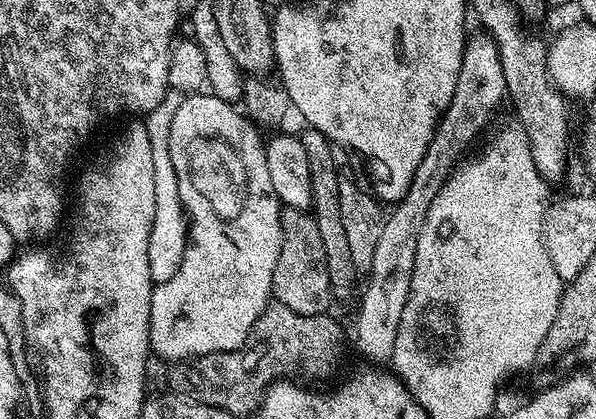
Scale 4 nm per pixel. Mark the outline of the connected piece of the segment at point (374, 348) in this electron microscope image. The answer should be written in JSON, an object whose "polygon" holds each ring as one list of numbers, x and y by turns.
{"polygon":[[479,33,473,38,471,35,465,45,452,102,447,112,440,117,436,134,428,145,426,156,420,161,420,167,412,178,406,196,395,203,385,217,382,237,374,248,372,268,366,274,368,283,365,286,363,283,362,293,358,298,360,307,356,310,356,350,372,362,387,363,394,354,398,328,402,324,402,312,406,312,406,300,410,296,418,236,422,232,422,224,434,196,438,196,438,192,444,187,444,181,457,169,458,163,465,157,463,154,471,148,472,141,487,128,492,113,499,108,500,101,505,101,508,93,496,42,487,33]]}

